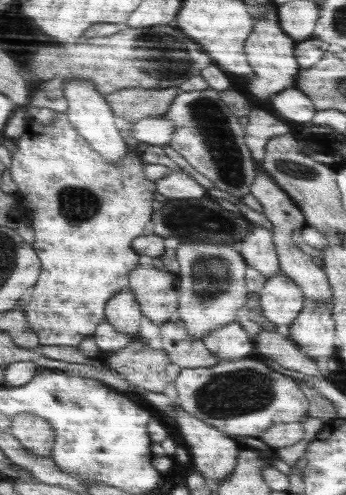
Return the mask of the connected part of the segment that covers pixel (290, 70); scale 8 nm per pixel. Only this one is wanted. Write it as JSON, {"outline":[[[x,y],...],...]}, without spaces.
{"outline":[[[260,19],[256,23],[252,35],[248,37],[244,49],[248,55],[248,63],[254,69],[254,79],[248,85],[248,91],[254,97],[258,97],[260,101],[268,101],[270,95],[280,93],[282,89],[294,85],[294,79],[298,75],[298,63],[294,59],[294,41],[290,37],[286,37],[286,33],[282,33],[278,23],[272,23],[268,19]]]}

